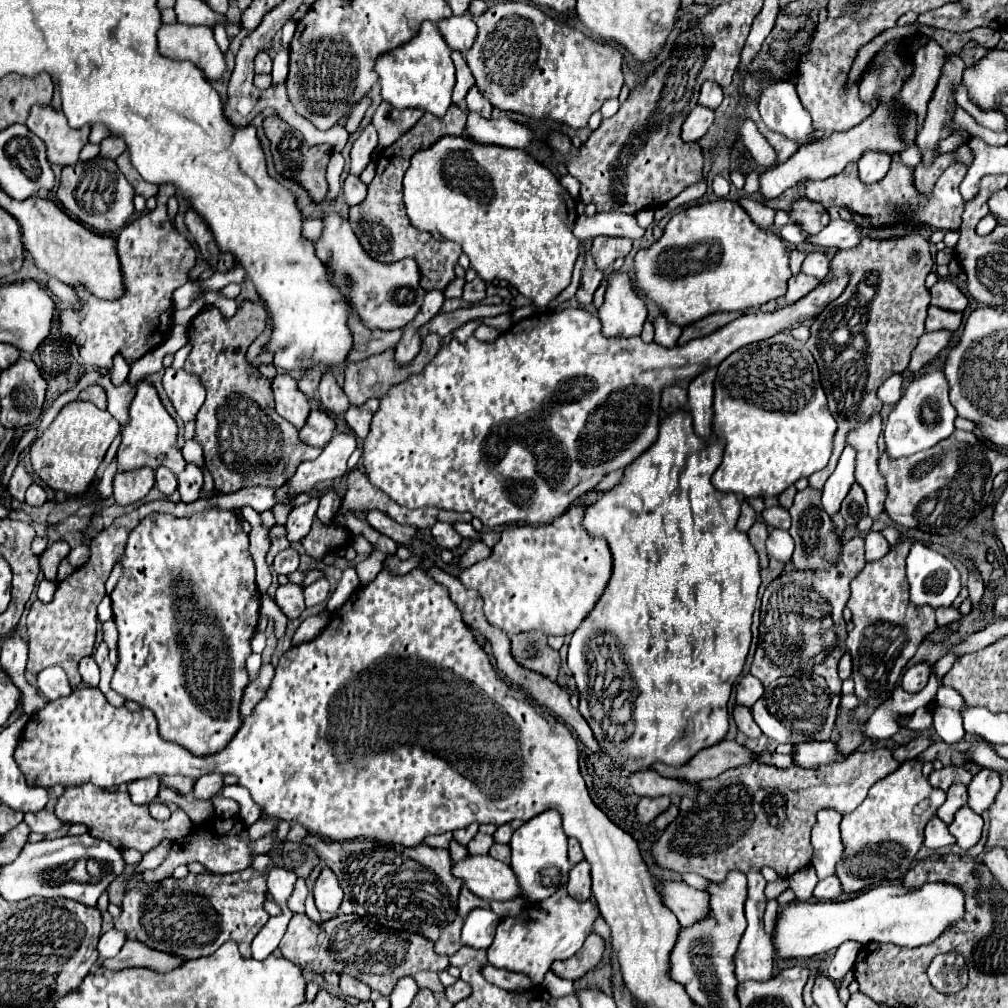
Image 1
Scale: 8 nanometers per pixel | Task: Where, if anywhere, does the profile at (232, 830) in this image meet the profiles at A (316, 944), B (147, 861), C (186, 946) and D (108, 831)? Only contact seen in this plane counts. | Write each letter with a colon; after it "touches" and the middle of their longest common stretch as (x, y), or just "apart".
A: apart
B: touches (161, 862)
C: touches (228, 872)
D: touches (183, 836)

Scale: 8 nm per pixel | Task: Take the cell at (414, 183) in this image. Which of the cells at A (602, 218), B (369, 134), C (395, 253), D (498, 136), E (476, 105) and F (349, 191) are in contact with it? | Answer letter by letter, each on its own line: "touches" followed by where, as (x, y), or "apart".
A: touches (573, 232)
B: apart
C: touches (405, 174)
D: touches (491, 144)
E: apart
F: apart

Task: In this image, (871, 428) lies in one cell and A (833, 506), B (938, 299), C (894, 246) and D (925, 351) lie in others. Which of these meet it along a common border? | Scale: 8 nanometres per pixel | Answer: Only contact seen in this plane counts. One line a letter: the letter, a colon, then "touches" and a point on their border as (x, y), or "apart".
A: touches (855, 460)
B: apart
C: touches (858, 425)
D: apart

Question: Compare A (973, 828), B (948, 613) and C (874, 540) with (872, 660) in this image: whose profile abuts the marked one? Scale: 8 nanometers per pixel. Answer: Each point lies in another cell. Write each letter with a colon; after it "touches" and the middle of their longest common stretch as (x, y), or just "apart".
A: apart
B: touches (935, 617)
C: touches (880, 557)

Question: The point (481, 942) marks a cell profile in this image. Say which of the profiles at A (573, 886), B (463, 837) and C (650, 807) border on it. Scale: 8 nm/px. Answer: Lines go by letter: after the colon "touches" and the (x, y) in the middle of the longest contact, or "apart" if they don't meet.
A: apart
B: apart
C: apart

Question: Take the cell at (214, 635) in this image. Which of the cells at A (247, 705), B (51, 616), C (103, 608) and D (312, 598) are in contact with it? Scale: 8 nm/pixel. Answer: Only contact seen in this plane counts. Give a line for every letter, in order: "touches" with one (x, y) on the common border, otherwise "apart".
A: touches (241, 698)
B: touches (172, 514)
C: touches (111, 607)
D: apart

